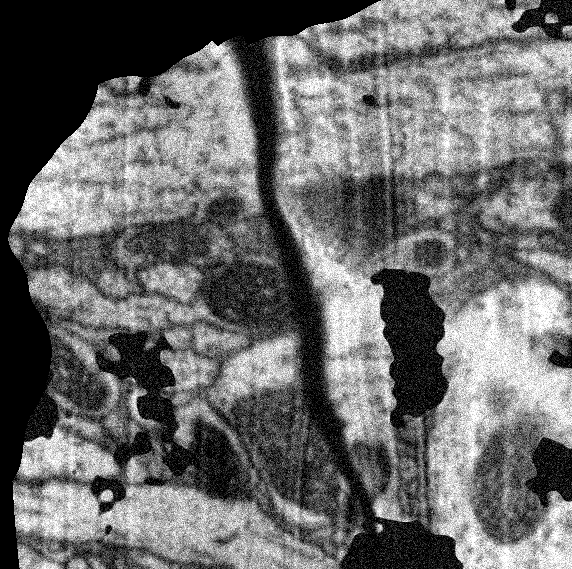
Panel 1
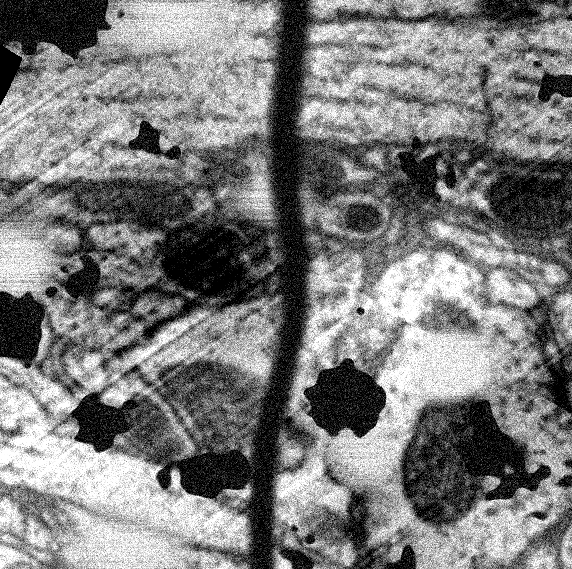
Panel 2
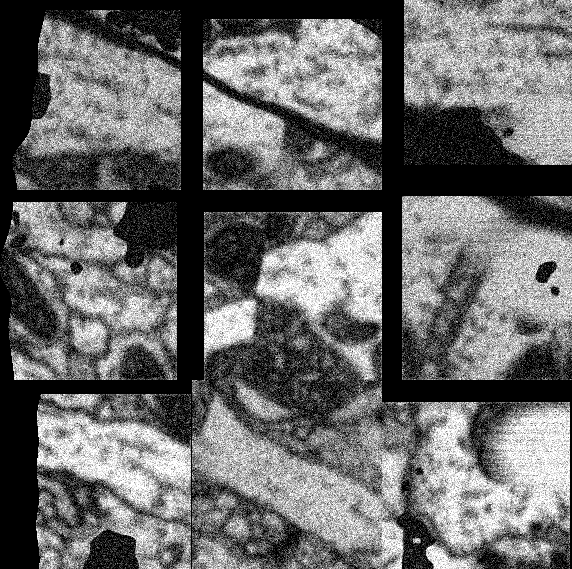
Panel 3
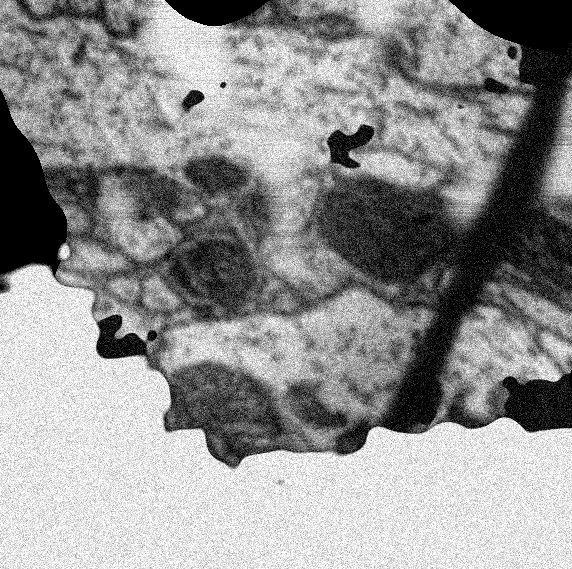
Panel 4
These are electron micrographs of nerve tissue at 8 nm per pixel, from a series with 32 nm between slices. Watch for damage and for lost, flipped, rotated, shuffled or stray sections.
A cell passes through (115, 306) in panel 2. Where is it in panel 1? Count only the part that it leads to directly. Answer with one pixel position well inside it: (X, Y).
(174, 339)

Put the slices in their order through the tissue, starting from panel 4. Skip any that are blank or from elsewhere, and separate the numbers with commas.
4, 3, 1, 2

